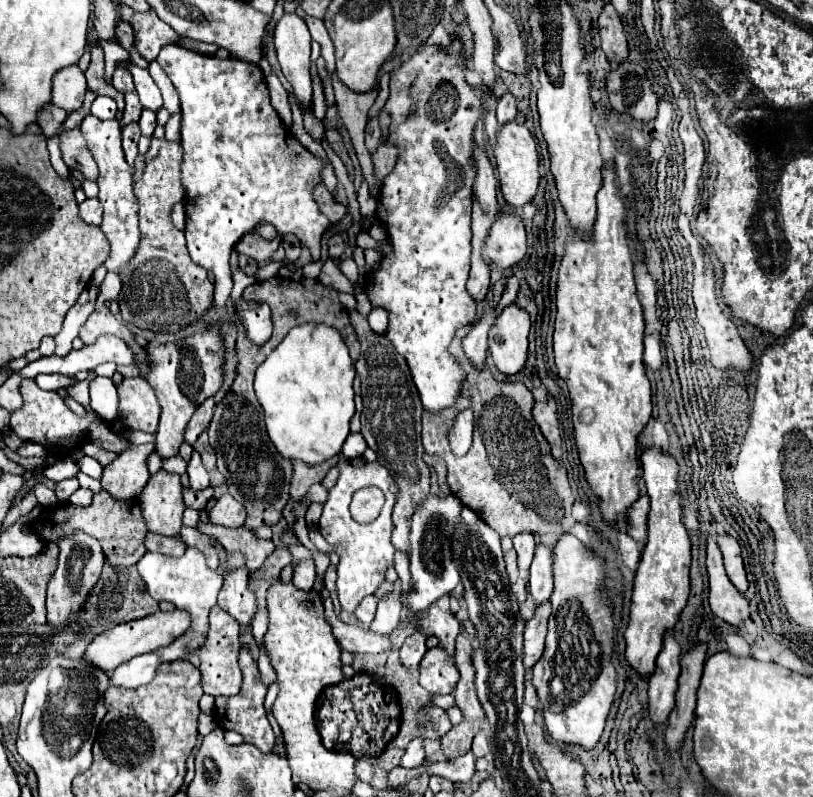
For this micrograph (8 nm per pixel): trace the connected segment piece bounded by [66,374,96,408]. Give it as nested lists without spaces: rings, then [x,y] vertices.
[[[88,374],[88,378],[86,380],[82,380],[82,382],[78,382],[78,384],[74,384],[74,386],[68,386],[66,388],[66,392],[68,392],[68,396],[70,398],[74,398],[78,404],[82,404],[84,408],[90,408],[90,398],[88,398],[88,382],[94,378],[96,374]]]

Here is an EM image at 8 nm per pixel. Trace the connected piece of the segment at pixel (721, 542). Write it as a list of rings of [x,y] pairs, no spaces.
[[[718,536],[716,540],[718,540],[718,546],[722,550],[724,568],[726,568],[730,582],[736,586],[738,592],[744,594],[748,590],[748,580],[746,580],[746,572],[744,572],[744,564],[742,564],[740,544],[732,536]]]

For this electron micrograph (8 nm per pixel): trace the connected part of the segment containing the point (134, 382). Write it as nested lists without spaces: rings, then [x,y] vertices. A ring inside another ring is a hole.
[[[144,377],[124,378],[118,386],[120,398],[120,412],[118,420],[112,424],[114,432],[122,428],[142,430],[142,432],[156,432],[158,428],[158,398],[154,396],[154,389]]]

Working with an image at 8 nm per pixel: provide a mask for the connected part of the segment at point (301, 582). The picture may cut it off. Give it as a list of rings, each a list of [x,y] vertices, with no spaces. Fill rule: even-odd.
[[[302,562],[294,568],[294,578],[292,578],[292,584],[298,588],[298,590],[312,590],[312,584],[314,584],[314,578],[316,578],[316,566],[314,562]]]

